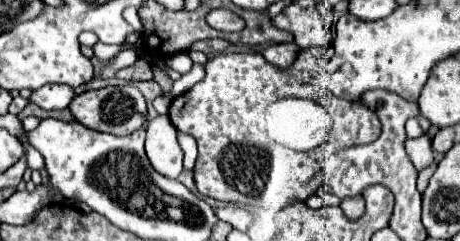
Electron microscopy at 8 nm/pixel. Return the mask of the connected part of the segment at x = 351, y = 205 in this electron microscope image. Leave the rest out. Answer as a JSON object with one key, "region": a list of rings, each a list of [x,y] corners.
{"region":[[[361,196],[343,198],[343,200],[341,200],[341,210],[343,210],[345,214],[349,214],[349,218],[357,218],[361,212],[365,212],[363,198],[361,198]]]}

